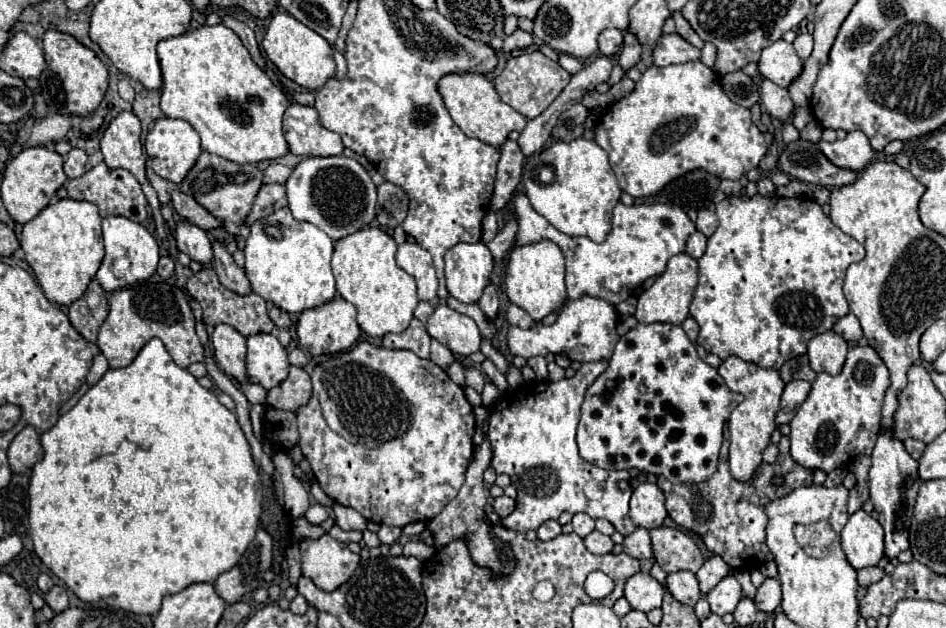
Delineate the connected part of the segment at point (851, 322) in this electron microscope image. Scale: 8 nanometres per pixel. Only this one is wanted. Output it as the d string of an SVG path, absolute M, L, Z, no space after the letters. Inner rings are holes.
M845 314L835 326L833 326L833 330L839 334L839 336L843 336L847 342L857 342L861 336L863 336L863 330L861 330L861 324L859 324L859 320L857 320L857 316L855 314Z

